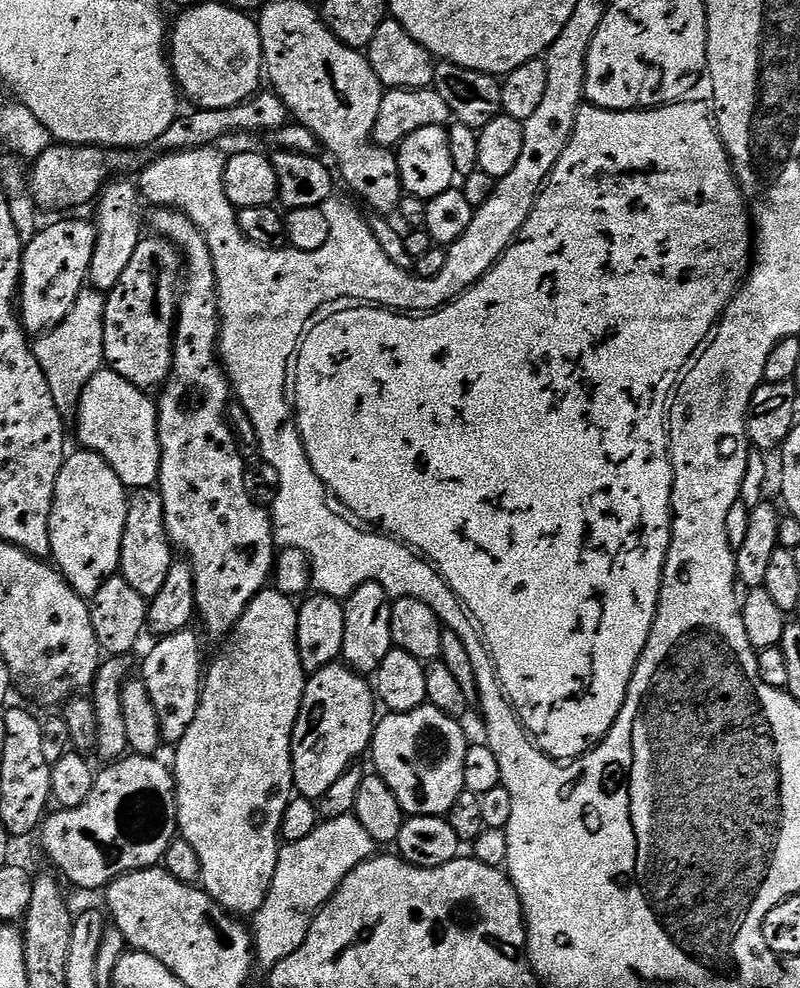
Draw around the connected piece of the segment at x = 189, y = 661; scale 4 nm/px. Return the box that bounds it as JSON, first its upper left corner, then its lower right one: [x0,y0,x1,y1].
[142,627,206,746]

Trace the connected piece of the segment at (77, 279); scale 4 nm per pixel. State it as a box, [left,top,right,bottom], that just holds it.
[18,220,96,334]

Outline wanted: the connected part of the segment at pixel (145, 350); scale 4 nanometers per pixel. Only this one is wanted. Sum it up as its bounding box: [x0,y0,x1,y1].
[102,238,182,390]

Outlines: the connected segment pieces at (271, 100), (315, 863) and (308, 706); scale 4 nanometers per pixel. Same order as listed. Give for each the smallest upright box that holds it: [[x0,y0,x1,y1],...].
[[30,90,290,208],[250,814,377,970],[292,662,378,801]]

